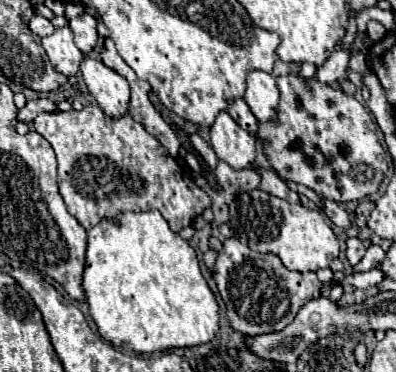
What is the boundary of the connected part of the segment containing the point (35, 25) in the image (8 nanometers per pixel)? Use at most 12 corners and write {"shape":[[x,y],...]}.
{"shape":[[32,16],[30,30],[38,36],[54,32],[50,20]]}

